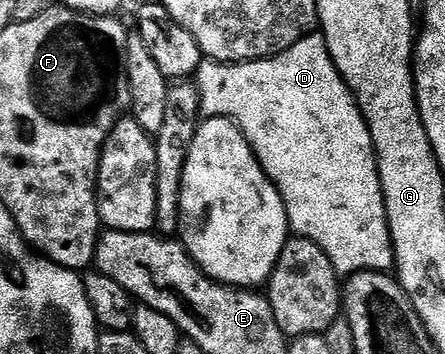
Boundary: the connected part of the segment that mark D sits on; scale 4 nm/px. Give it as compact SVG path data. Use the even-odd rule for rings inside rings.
M313 32L301 40L298 46L292 46L286 52L276 54L272 58L260 58L257 62L237 62L225 64L211 60L201 61L198 71L198 85L200 88L200 109L205 115L214 118L231 118L239 126L246 140L252 145L252 150L260 162L260 167L267 172L268 179L280 189L280 195L284 201L284 207L288 213L288 229L297 238L309 238L316 243L321 251L332 262L337 275L351 276L360 274L364 270L379 270L388 272L393 269L396 253L392 251L392 237L388 227L388 213L384 203L384 193L380 183L380 175L376 168L376 149L370 136L370 128L364 122L364 116L360 113L360 107L356 105L352 91L349 90L344 79L338 76L336 65L332 63L332 57L328 51L328 45L323 33Z

